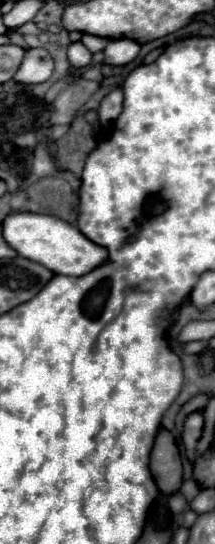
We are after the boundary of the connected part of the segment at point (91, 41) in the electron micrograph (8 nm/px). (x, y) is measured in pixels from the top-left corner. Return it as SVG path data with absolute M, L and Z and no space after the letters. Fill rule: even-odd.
M85 34L85 36L81 38L81 42L83 42L91 52L99 52L99 50L105 48L107 38L97 38L97 36L89 36L89 34Z

